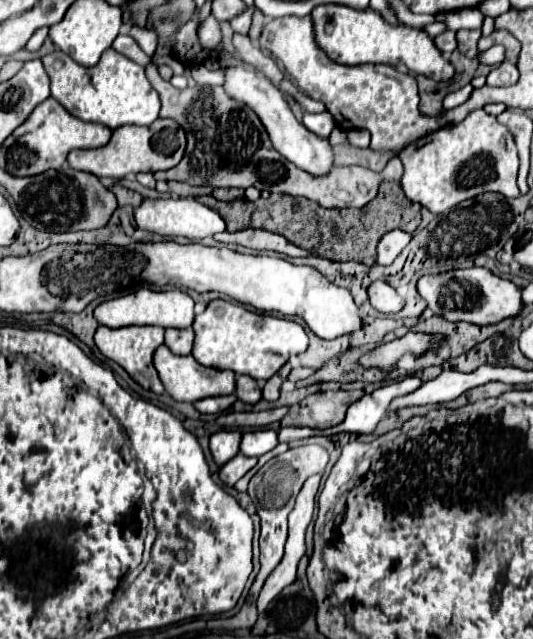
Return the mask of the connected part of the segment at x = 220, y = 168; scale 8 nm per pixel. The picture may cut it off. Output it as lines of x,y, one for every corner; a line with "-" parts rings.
147,65
147,79
153,85
153,89
159,93
161,97
161,117
169,117
175,119
179,123
181,129
185,129
185,137
187,137
187,149
183,159
179,161
179,165
175,165
173,169
167,171
157,171
153,177
159,181
185,181
191,185
209,185
209,187
257,187
259,191
267,189
269,193
289,193
293,197
307,197
311,201
317,201
321,207
337,207
337,209
345,209
345,207
363,207
367,205
375,195
379,185
387,179
387,181
399,181
403,175
403,163
399,157
391,157
389,163
385,165
385,169
381,173
375,173
371,169
365,167
333,167
329,171
329,175
307,175
307,171
295,167
291,161
287,161
283,155
279,155
273,147
271,141
265,133
265,127
259,123
259,117
245,105
241,105
239,101
231,99
225,95
223,87
189,87
189,89
175,89
169,81
163,81
157,73
155,65

